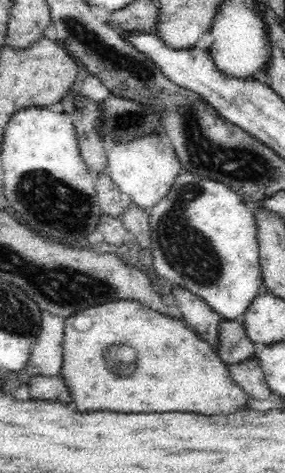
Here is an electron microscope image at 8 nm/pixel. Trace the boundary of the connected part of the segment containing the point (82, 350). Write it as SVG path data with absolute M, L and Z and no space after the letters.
M118 298L98 306L82 308L68 316L64 324L61 374L32 378L28 384L32 399L58 401L73 406L81 413L190 412L208 415L250 410L250 397L237 382L234 382L228 365L220 358L214 346L190 330L181 318L160 314L134 299Z

